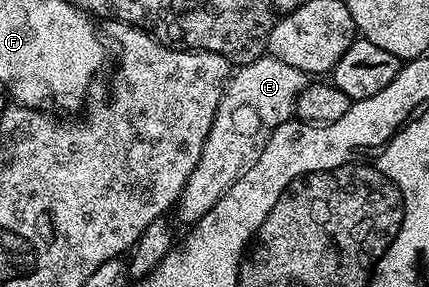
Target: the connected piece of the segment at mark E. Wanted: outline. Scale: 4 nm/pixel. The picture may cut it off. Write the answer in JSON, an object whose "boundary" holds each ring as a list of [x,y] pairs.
{"boundary":[[[266,54],[234,69],[217,106],[209,136],[205,138],[201,158],[179,195],[177,213],[181,223],[193,226],[202,216],[209,214],[209,210],[213,210],[215,203],[243,175],[248,163],[258,157],[277,125],[295,116],[299,91],[308,83],[308,73],[285,66],[285,62],[277,62],[277,58]]]}

